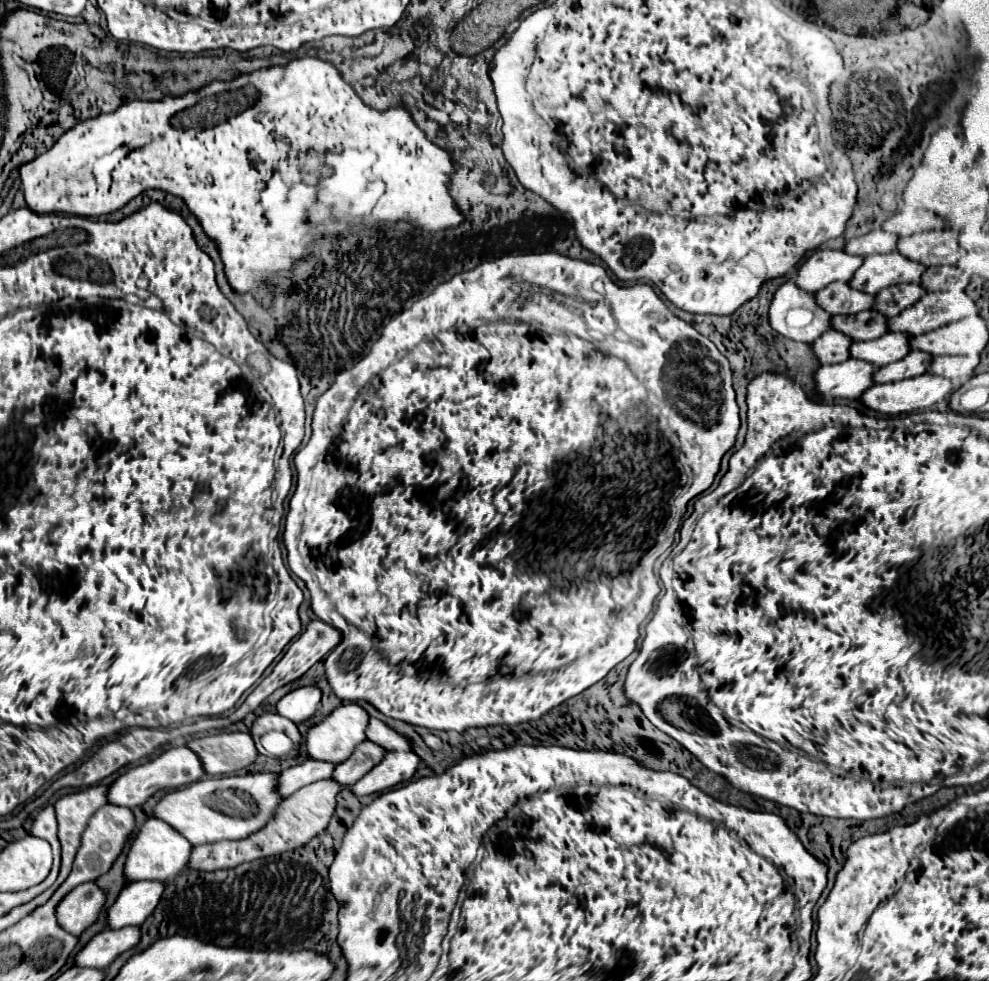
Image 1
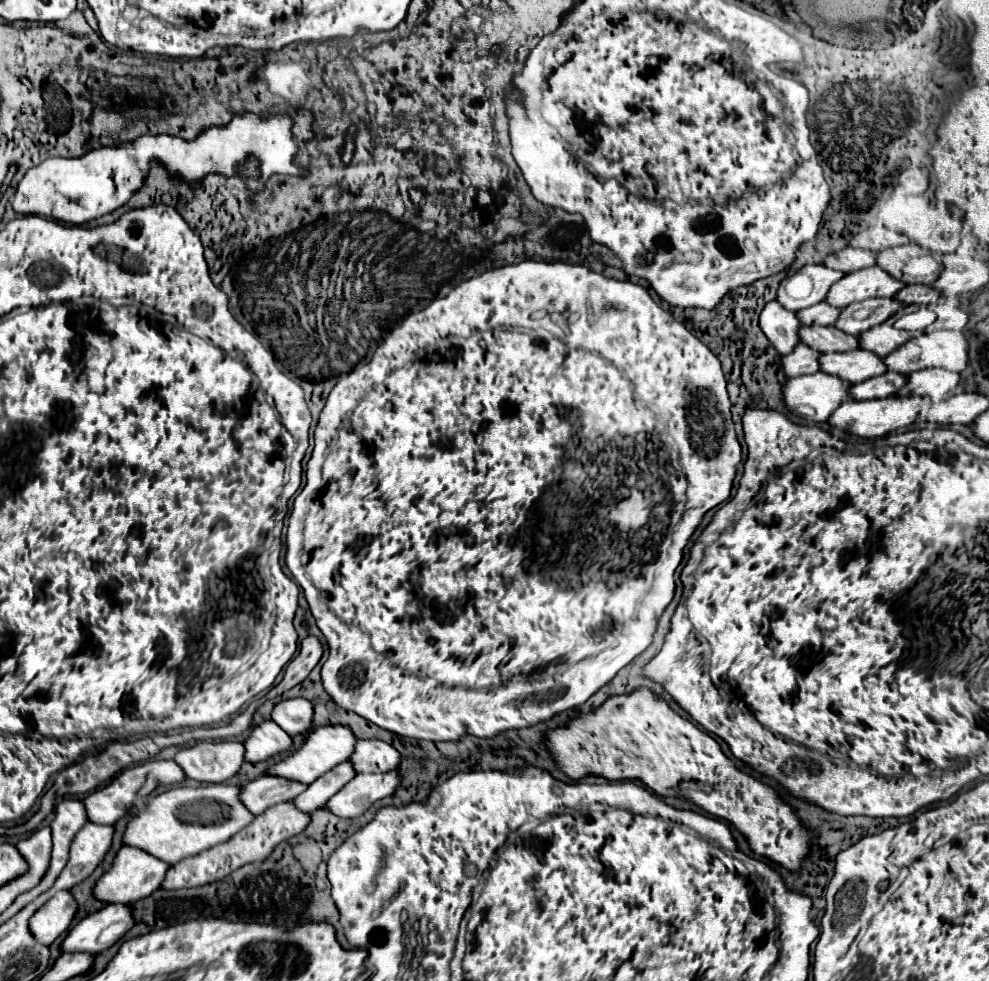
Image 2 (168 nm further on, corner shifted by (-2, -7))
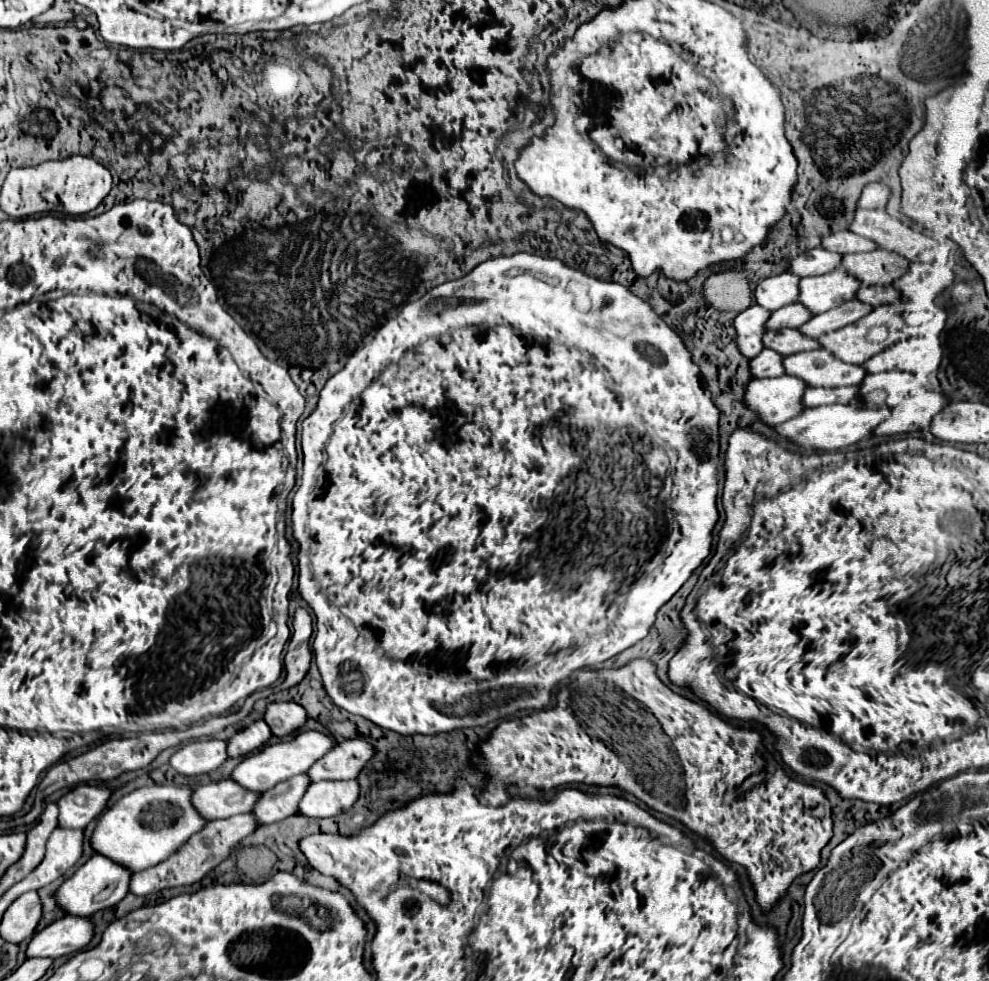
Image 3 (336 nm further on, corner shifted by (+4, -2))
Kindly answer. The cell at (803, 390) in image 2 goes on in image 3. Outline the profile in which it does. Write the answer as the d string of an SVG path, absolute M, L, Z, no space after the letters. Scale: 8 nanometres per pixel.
M782 375L776 379L752 379L744 389L744 405L770 427L796 417L804 407L800 397L806 385L802 379Z

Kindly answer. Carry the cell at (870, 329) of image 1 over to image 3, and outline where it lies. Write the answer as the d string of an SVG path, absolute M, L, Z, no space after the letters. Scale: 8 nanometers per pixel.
M782 329L782 331L766 331L764 347L786 357L786 355L794 355L800 351L818 349L820 345L812 337L804 337L798 329Z

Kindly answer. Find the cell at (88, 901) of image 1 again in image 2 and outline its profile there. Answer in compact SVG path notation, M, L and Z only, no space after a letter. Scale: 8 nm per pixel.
M58 892L30 920L30 930L42 944L52 944L64 934L78 912L78 902L70 892Z

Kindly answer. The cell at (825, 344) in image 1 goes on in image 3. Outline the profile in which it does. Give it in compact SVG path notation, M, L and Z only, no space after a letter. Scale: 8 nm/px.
M760 351L760 355L756 355L750 361L750 373L754 379L762 379L762 377L780 377L784 375L784 367L782 367L782 355L778 355L776 351Z

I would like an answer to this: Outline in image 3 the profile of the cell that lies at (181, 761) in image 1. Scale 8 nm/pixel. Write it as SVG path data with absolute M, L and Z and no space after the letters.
M78 785L70 793L62 795L56 805L60 807L58 827L62 829L84 829L92 819L96 819L106 801L110 799L110 791L94 785Z

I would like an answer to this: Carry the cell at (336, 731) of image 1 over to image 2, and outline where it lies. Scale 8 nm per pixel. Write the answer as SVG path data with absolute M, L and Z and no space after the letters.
M330 724L330 726L320 726L316 730L312 730L306 738L306 742L302 744L300 750L296 750L292 756L288 756L286 760L278 762L276 766L272 766L268 770L268 774L274 776L284 776L290 780L298 780L304 784L312 784L318 776L326 774L330 768L334 768L340 762L346 762L352 752L356 748L356 736L354 732L350 732L350 728L346 728L346 724Z

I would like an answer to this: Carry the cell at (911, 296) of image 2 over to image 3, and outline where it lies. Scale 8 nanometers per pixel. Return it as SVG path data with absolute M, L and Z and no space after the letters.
M874 285L874 287L862 287L856 293L856 299L864 299L864 303L872 303L874 307L884 303L896 303L900 301L900 293L892 285Z

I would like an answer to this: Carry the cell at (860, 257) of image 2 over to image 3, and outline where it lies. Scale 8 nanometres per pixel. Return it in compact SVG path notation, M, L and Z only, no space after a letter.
M816 247L812 251L806 251L802 255L798 255L788 271L792 271L794 275L800 275L800 277L810 277L810 275L824 275L824 273L830 273L838 267L838 261L840 261L840 255L838 253L832 253L832 251L826 251L822 247Z

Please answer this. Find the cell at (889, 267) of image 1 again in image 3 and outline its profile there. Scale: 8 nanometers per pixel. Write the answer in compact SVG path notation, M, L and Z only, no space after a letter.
M832 271L820 277L804 277L800 279L798 303L808 307L812 315L818 315L846 303L848 299L854 299L860 287L862 283L844 271Z

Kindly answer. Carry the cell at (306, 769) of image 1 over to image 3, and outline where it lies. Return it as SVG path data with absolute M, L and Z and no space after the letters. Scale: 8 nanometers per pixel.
M232 779L200 785L192 791L192 805L204 819L228 819L230 815L250 813L260 795L238 787Z

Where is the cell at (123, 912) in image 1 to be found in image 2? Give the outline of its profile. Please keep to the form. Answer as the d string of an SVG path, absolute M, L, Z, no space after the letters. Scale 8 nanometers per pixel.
M108 904L78 922L62 942L64 952L104 952L134 926L130 904Z

